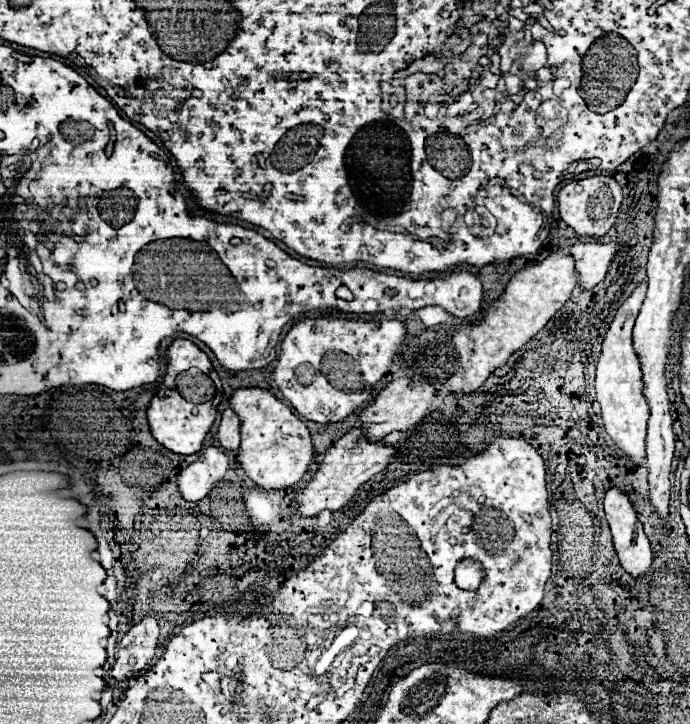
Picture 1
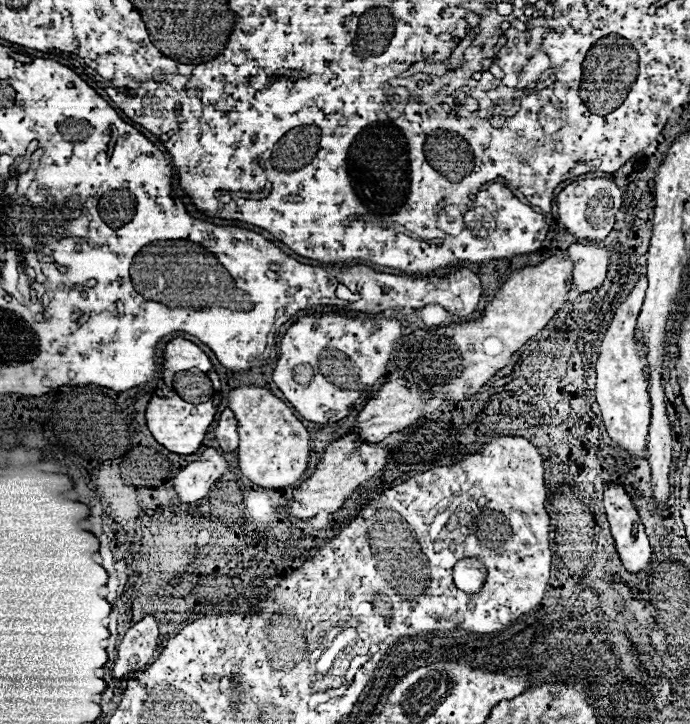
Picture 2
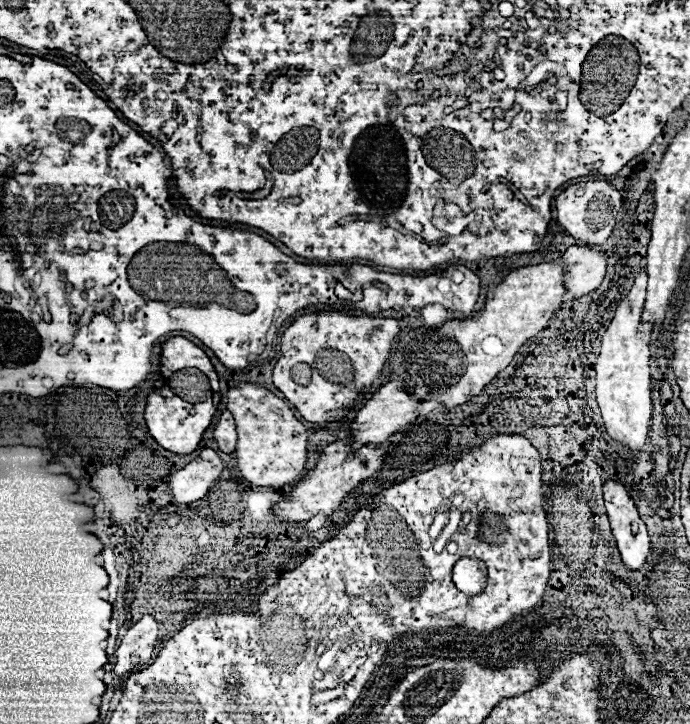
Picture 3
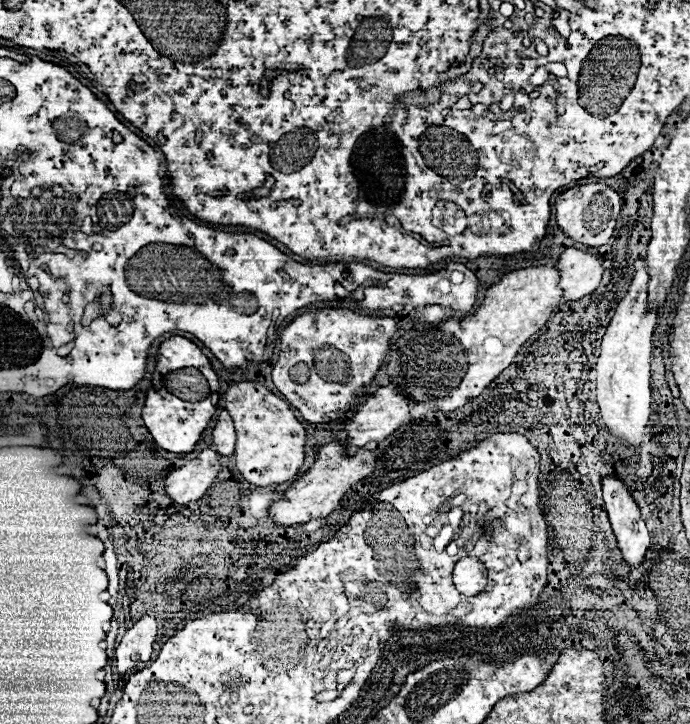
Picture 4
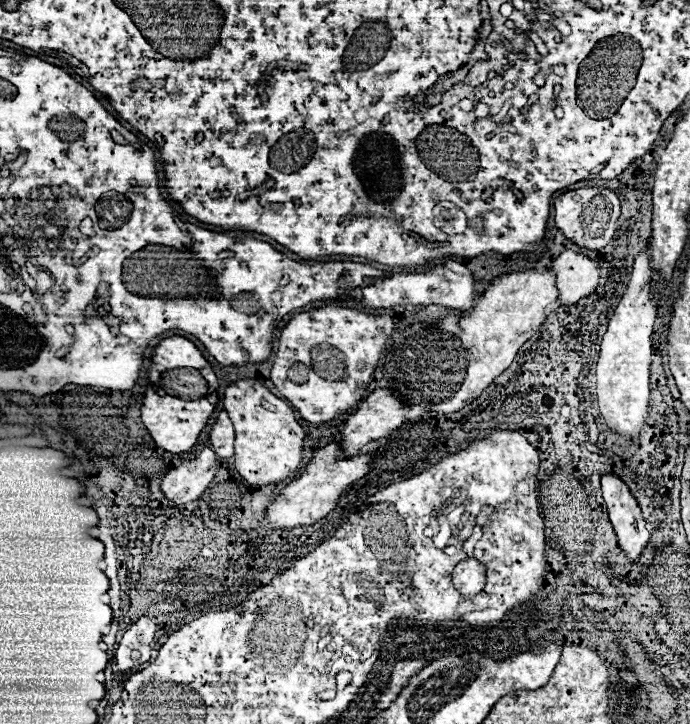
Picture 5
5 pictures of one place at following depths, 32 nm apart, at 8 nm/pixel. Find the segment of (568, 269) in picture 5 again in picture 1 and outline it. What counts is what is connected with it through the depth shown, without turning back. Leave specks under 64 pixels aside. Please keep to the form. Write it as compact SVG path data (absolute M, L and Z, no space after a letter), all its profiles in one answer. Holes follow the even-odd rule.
M592 240L592 242L578 242L570 248L570 254L574 256L576 262L576 272L582 290L594 288L598 282L604 280L610 262L614 260L618 252L618 242L602 242L602 240Z

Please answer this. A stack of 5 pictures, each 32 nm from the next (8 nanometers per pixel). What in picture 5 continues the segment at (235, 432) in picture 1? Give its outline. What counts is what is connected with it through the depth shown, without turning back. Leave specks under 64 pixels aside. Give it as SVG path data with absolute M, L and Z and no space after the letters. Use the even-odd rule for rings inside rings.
M224 410L218 414L210 430L210 444L218 458L230 458L234 454L234 428Z

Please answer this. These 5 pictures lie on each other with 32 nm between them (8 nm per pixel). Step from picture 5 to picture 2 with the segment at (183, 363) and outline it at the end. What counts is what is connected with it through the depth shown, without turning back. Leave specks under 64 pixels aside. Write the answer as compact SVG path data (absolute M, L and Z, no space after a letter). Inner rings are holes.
M174 338L166 344L164 348L164 386L172 388L172 378L176 372L182 372L186 368L196 367L204 372L211 380L216 392L221 390L221 382L218 374L215 372L213 365L208 356L190 340L184 338Z

